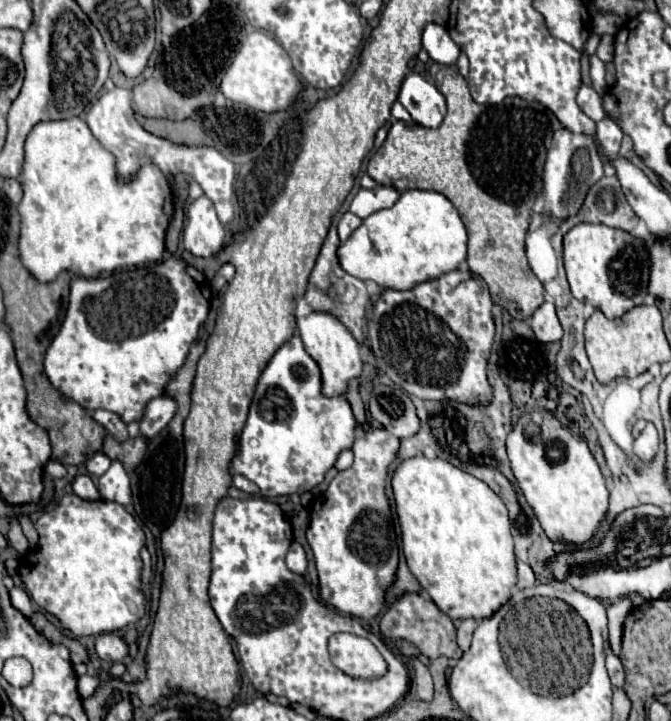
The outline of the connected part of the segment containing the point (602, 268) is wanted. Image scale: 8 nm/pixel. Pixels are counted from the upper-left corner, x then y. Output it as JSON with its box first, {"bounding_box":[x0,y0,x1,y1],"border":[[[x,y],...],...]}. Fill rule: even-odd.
{"bounding_box":[564,224,650,318],"border":[[[576,224],[564,236],[564,268],[572,296],[590,302],[608,318],[620,318],[626,310],[644,304],[650,280],[650,252],[642,238],[604,224]]]}

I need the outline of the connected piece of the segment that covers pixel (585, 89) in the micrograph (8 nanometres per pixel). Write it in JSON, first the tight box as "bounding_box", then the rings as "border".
{"bounding_box":[576,86,606,122],"border":[[[582,86],[582,88],[578,90],[576,102],[578,102],[580,110],[582,110],[588,118],[592,118],[594,122],[600,122],[600,120],[606,116],[606,112],[604,112],[604,108],[602,108],[602,98],[600,98],[600,94],[598,94],[592,86]]]}

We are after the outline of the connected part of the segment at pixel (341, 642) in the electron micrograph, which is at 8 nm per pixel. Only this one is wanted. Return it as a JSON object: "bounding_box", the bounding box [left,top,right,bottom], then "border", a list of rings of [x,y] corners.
{"bounding_box":[328,634,388,680],"border":[[[334,634],[328,648],[332,664],[352,678],[376,680],[388,670],[388,664],[378,648],[366,638],[354,634]]]}

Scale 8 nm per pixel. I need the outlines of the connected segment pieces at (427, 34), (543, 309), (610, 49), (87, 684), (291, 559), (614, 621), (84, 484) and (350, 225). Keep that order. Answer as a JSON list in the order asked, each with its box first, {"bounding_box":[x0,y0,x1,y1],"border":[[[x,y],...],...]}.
[{"bounding_box":[422,24,460,64],"border":[[[428,24],[422,36],[422,46],[430,54],[430,58],[438,64],[456,64],[460,56],[458,44],[450,38],[448,30],[440,24]]]},{"bounding_box":[530,302,562,342],"border":[[[544,302],[534,312],[534,316],[530,318],[530,326],[540,342],[556,342],[562,338],[562,326],[558,322],[552,302]]]},{"bounding_box":[596,36,614,62],"border":[[[602,36],[602,42],[600,42],[596,54],[602,62],[612,62],[612,58],[614,58],[614,38],[612,36]]]},{"bounding_box":[77,675,101,699],"border":[[[82,675],[77,678],[78,692],[83,699],[91,697],[98,686],[100,685],[101,680],[98,675],[89,676]]]},{"bounding_box":[286,542,306,574],"border":[[[292,542],[290,552],[286,556],[286,564],[296,574],[306,574],[306,552],[304,552],[304,548],[298,542]]]},{"bounding_box":[608,598,630,656],"border":[[[620,598],[608,606],[608,630],[610,630],[610,648],[618,656],[620,646],[622,646],[622,630],[624,630],[624,620],[630,612],[630,600]]]},{"bounding_box":[72,476,100,500],"border":[[[78,476],[74,480],[72,488],[74,488],[74,494],[80,496],[80,498],[84,498],[84,500],[98,500],[100,498],[98,488],[94,486],[94,482],[92,482],[90,476]]]},{"bounding_box":[338,212,362,242],"border":[[[346,212],[346,214],[342,216],[340,224],[338,224],[338,236],[340,236],[340,240],[342,240],[342,242],[348,240],[348,236],[350,236],[360,224],[362,224],[362,220],[360,220],[356,214]]]}]

